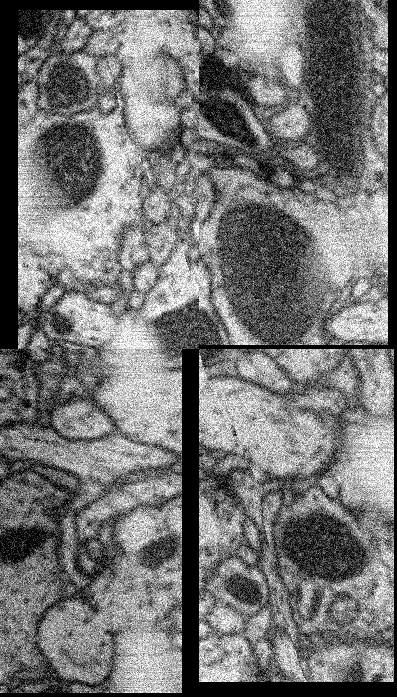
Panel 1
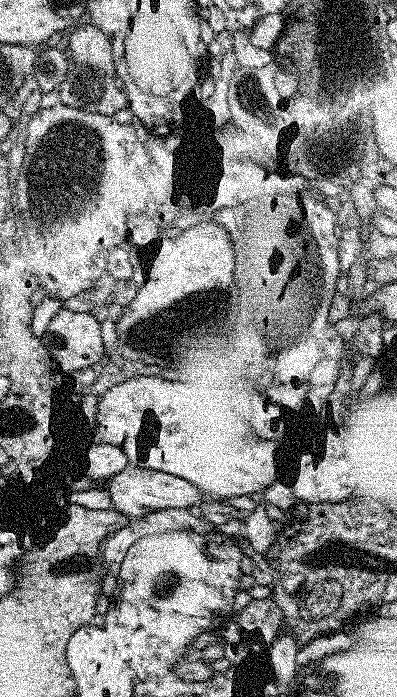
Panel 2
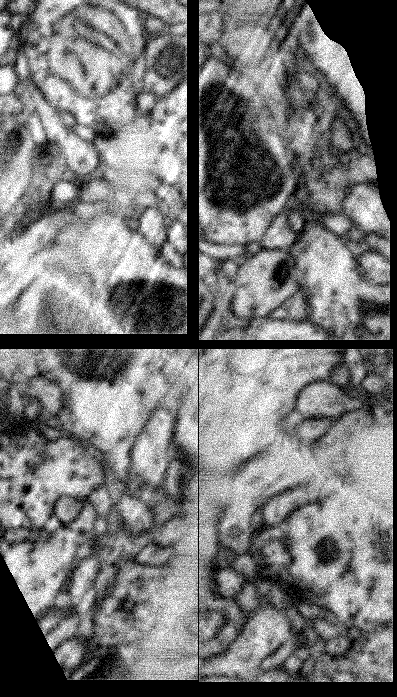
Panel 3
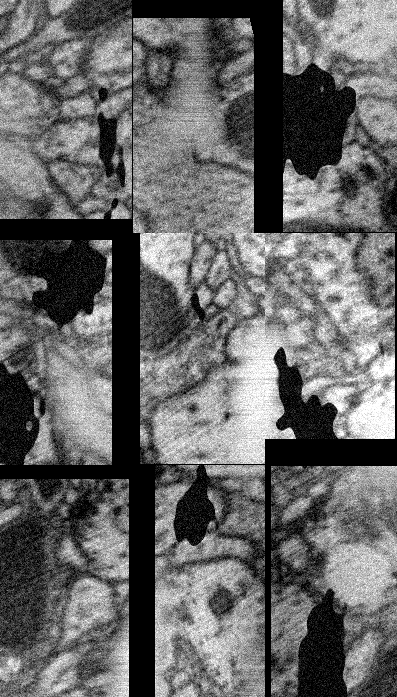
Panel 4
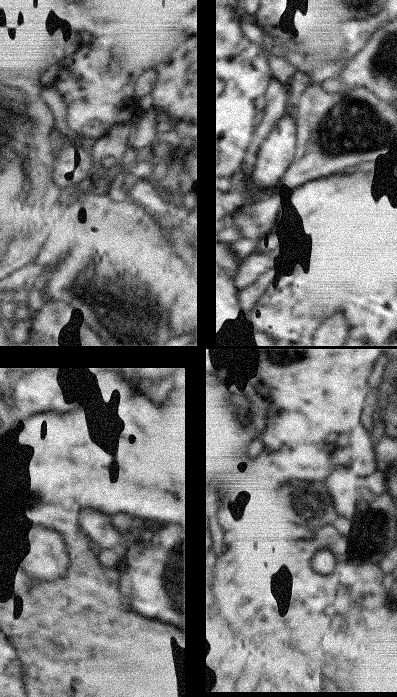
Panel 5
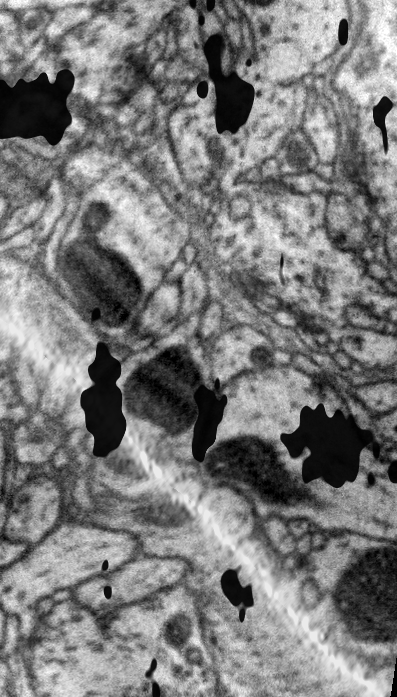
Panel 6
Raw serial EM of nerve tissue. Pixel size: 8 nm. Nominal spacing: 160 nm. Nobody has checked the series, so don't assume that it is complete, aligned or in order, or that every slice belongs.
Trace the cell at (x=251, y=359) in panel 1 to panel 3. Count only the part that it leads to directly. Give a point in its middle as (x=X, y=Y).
(x=153, y=448)

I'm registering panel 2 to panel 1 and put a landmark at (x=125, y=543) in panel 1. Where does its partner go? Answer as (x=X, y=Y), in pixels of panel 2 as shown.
(x=127, y=563)

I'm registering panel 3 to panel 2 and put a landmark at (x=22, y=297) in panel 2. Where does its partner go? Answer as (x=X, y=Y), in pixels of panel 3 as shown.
(x=300, y=206)

